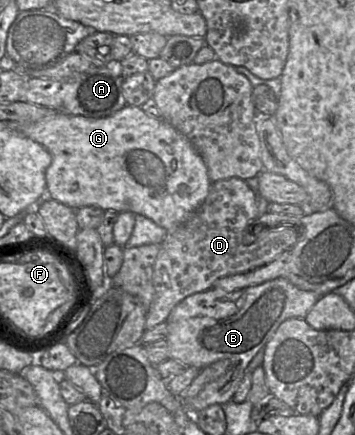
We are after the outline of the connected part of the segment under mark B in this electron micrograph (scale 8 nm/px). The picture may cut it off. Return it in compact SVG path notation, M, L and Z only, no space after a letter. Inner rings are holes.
M276 278L235 291L212 287L186 297L174 307L165 321L169 359L199 370L222 359L231 362L228 370L205 385L198 395L183 399L188 411L197 413L210 405L224 405L231 401L250 361L273 337L279 325L291 318L305 319L320 297L297 288L285 278Z

